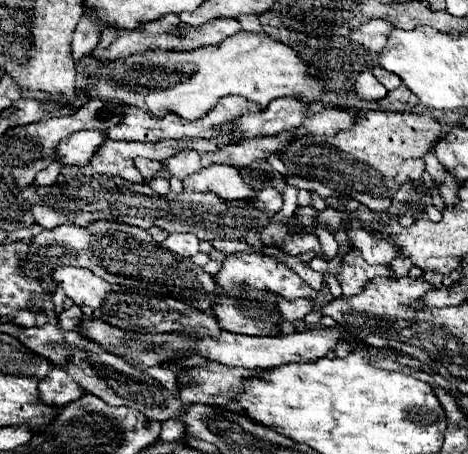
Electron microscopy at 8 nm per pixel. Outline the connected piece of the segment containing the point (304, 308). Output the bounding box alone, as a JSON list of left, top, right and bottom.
[277,296,313,322]

